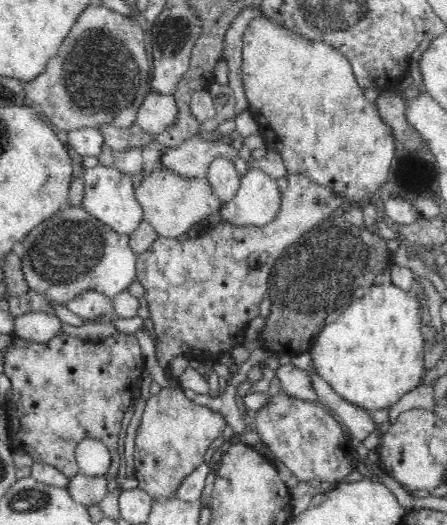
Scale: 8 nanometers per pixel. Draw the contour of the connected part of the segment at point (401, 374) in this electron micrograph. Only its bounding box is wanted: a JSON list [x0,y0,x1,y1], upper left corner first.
[310,283,425,413]

